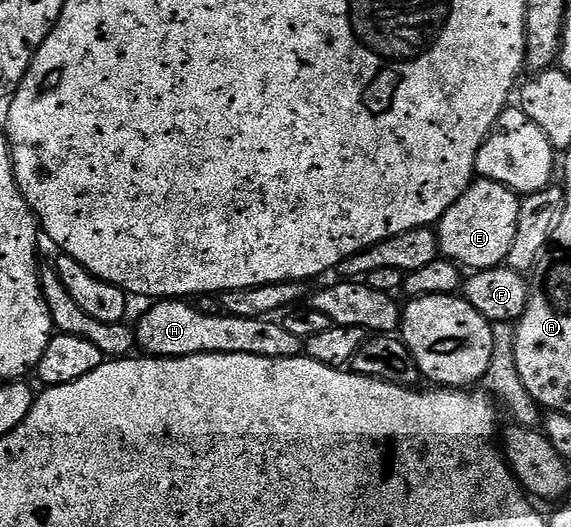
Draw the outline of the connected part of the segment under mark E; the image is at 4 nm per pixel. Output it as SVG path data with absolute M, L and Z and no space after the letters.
M473 179L467 190L446 210L438 225L440 256L468 270L499 268L507 261L518 230L521 197L493 180Z

